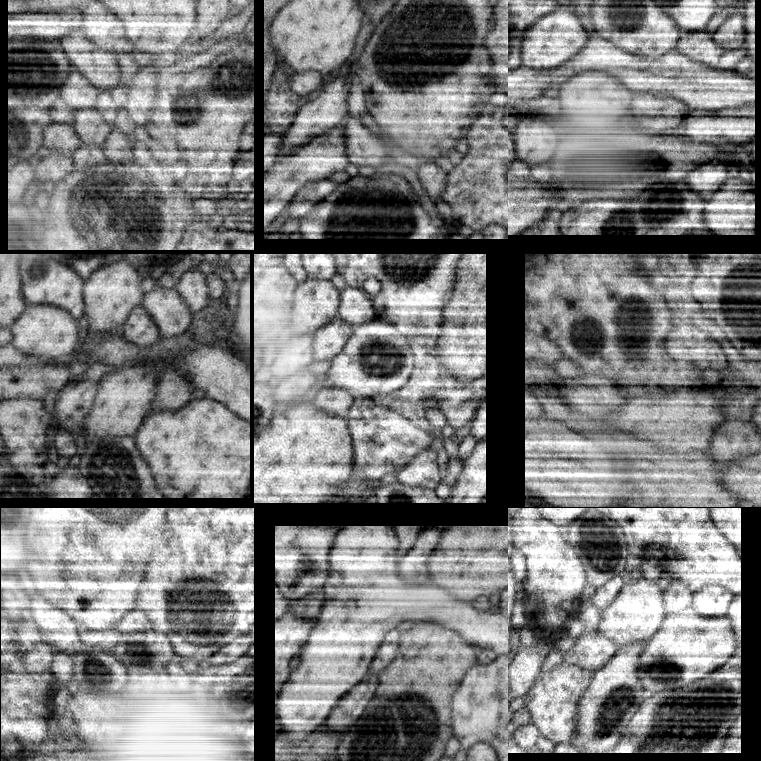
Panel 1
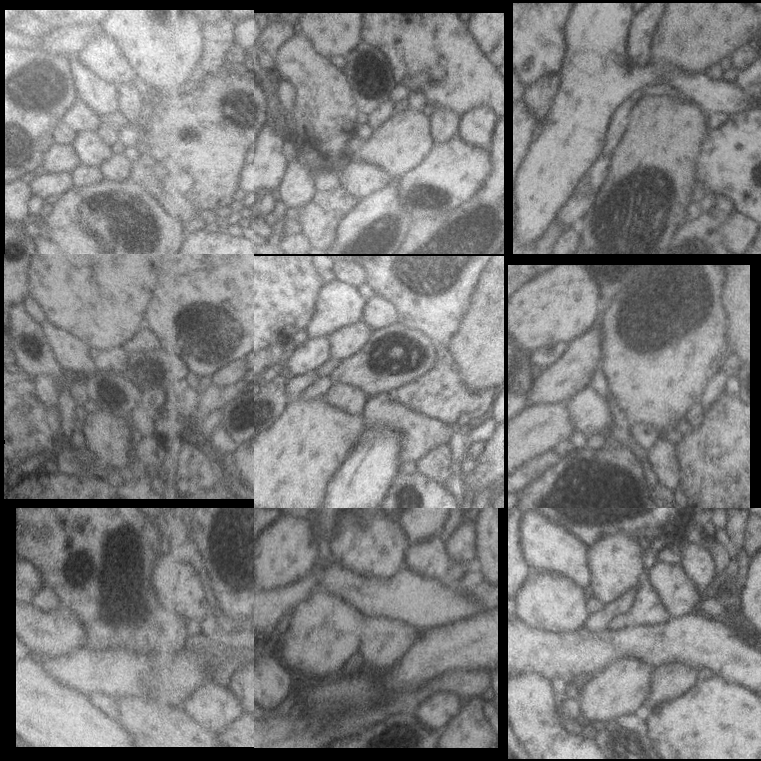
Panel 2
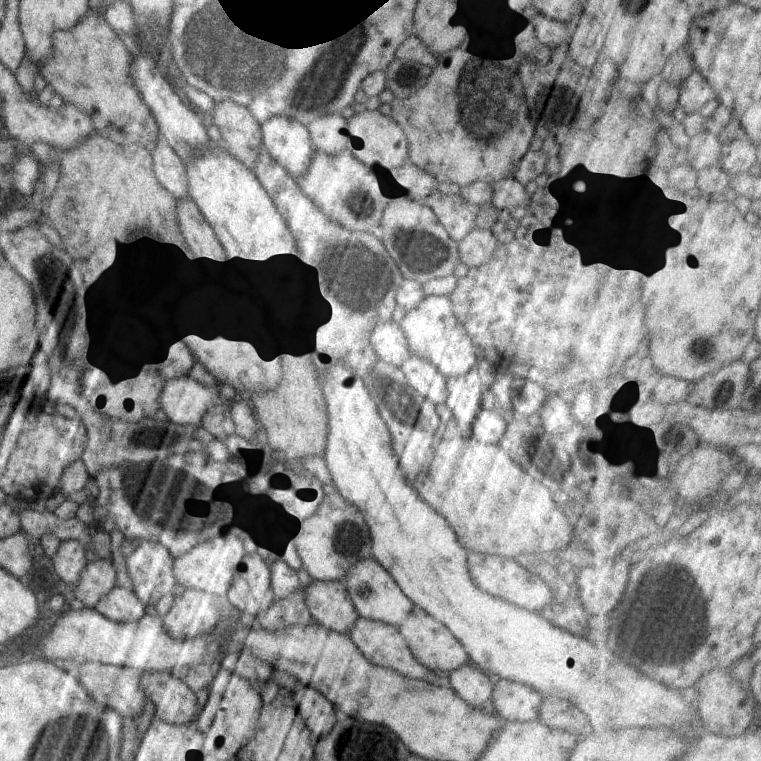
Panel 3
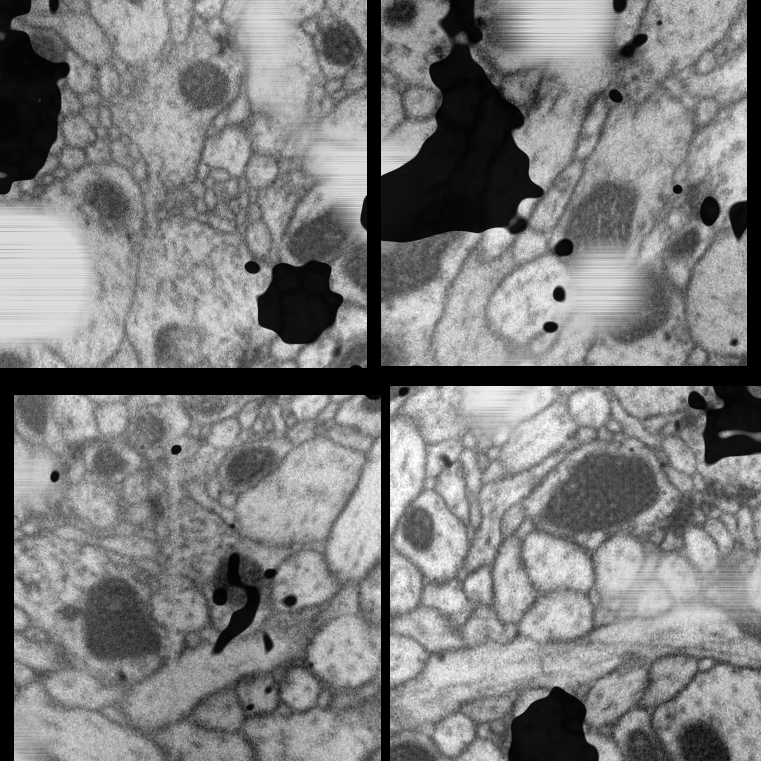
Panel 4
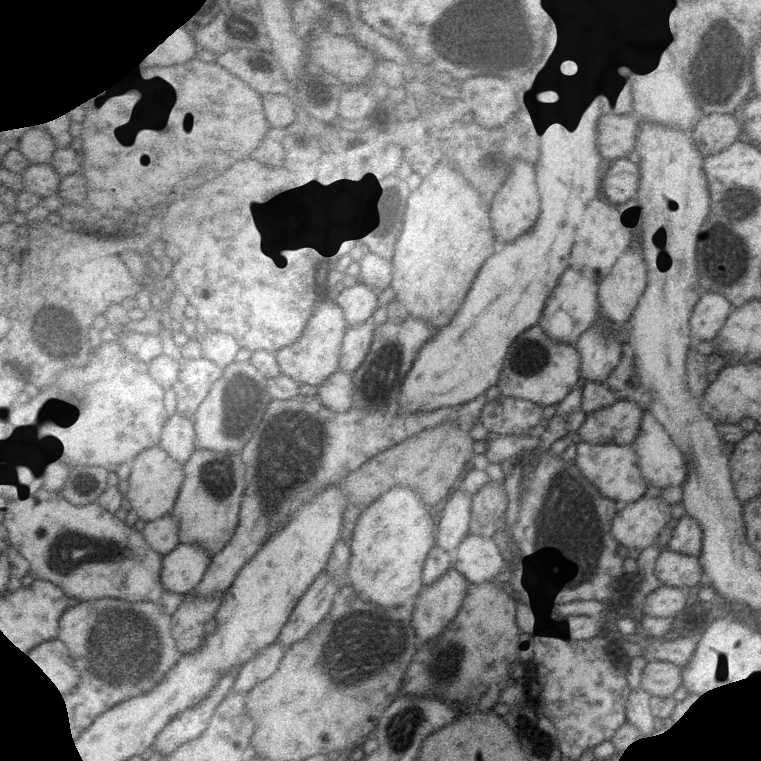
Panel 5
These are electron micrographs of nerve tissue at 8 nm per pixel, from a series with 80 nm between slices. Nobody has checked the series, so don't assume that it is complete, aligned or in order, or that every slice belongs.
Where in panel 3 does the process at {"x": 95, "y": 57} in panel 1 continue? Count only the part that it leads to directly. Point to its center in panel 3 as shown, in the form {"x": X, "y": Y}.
{"x": 695, "y": 91}

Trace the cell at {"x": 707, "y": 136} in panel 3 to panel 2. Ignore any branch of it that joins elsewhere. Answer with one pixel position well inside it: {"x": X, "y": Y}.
{"x": 92, "y": 152}

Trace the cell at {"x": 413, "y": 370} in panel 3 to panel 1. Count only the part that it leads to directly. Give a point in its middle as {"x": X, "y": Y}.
{"x": 329, "y": 342}

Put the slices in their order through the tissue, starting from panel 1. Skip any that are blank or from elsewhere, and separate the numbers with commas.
1, 2, 4, 5, 3

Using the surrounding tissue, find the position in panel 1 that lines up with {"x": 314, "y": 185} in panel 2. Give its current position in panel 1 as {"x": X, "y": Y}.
{"x": 541, "y": 670}

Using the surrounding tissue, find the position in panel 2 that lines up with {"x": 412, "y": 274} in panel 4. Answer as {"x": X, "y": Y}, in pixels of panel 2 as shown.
{"x": 433, "y": 284}

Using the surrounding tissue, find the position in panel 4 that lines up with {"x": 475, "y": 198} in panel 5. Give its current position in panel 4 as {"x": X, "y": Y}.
{"x": 263, "y": 554}

